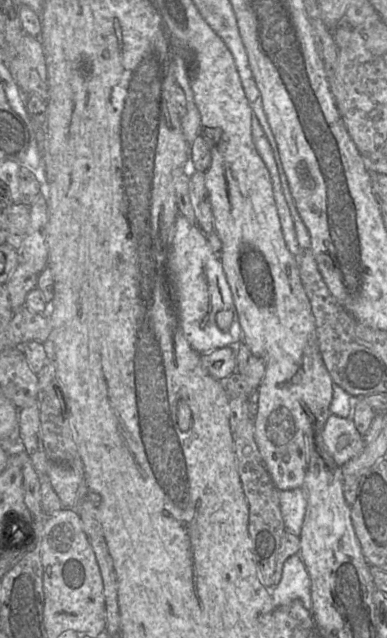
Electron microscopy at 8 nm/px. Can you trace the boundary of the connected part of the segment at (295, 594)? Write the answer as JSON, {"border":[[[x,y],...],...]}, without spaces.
{"border":[[[293,555],[285,561],[282,578],[271,589],[271,596],[276,608],[299,600],[312,613],[311,580],[299,555]]]}

